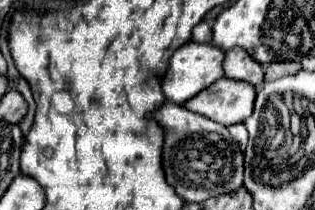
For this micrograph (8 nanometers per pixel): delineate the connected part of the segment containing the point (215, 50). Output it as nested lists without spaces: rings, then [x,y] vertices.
[[[187,43],[183,47],[179,47],[175,51],[175,55],[171,57],[171,65],[167,69],[167,75],[163,79],[163,93],[167,97],[167,101],[173,103],[185,103],[187,99],[195,97],[197,93],[201,93],[203,89],[207,89],[209,85],[213,85],[217,79],[221,79],[223,73],[223,59],[225,59],[225,51],[221,51],[217,45],[213,43]]]

